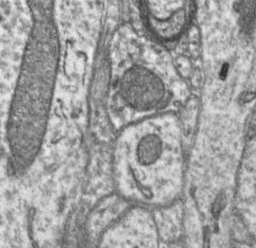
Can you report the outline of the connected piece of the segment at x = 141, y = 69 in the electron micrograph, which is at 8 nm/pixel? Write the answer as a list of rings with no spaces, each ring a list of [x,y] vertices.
[[[121,22],[109,40],[108,56],[110,81],[105,109],[116,133],[147,117],[167,112],[178,114],[194,92],[176,70],[175,55],[169,47],[138,34],[125,23]]]

